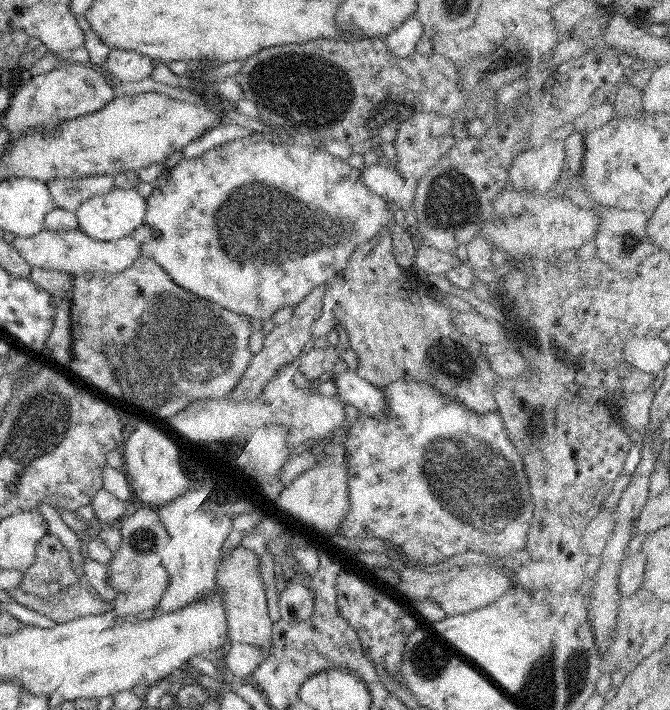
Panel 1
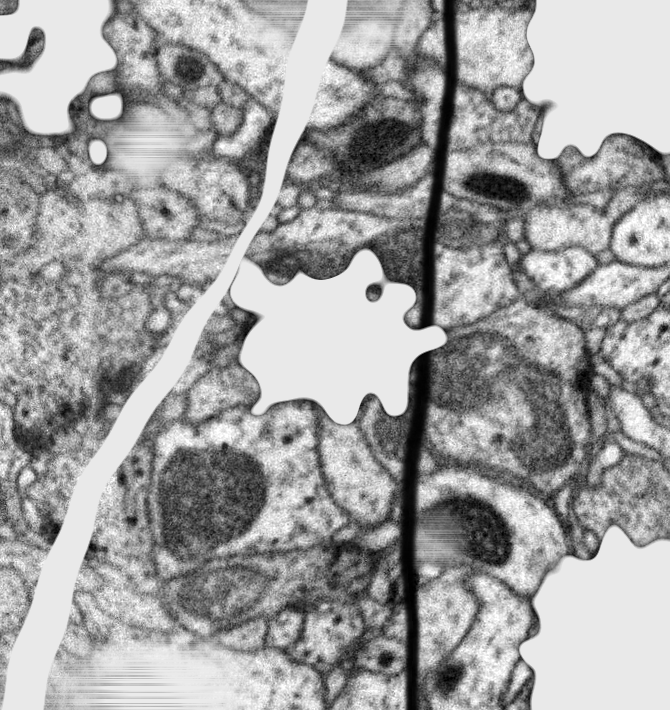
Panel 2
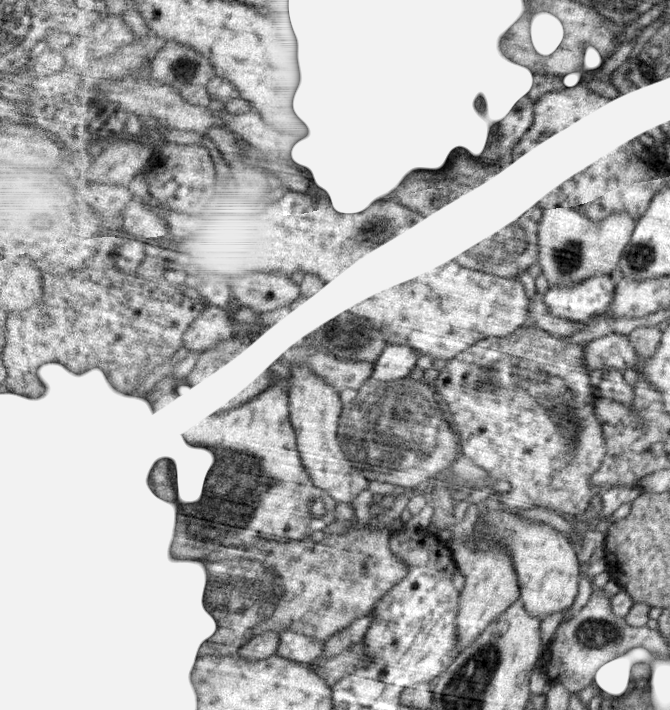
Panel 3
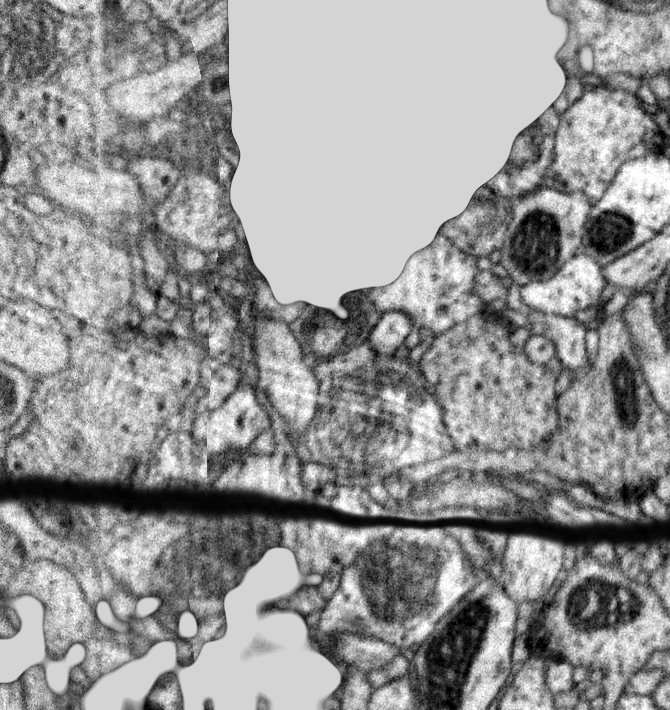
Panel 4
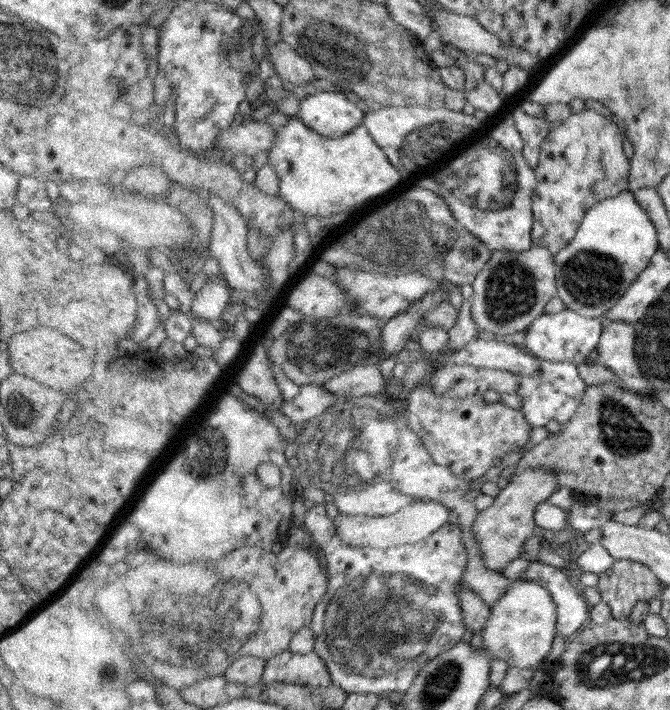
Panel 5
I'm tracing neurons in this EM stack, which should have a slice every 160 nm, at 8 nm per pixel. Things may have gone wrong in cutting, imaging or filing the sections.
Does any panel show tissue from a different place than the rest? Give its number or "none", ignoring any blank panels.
none

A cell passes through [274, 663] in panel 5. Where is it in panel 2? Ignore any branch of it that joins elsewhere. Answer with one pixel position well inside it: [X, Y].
[287, 628]

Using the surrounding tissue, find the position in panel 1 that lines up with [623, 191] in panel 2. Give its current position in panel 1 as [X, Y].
[28, 161]

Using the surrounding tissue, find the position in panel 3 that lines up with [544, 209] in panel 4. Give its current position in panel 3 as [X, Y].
[568, 238]

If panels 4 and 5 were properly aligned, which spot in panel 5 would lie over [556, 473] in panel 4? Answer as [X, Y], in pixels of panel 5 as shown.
[550, 483]

